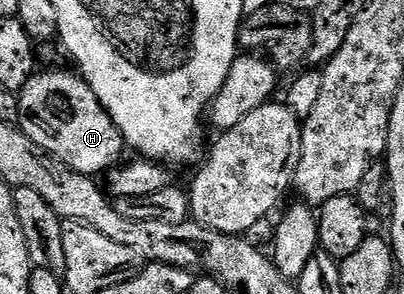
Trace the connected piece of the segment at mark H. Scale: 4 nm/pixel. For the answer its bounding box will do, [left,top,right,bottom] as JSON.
[17,69,123,175]

